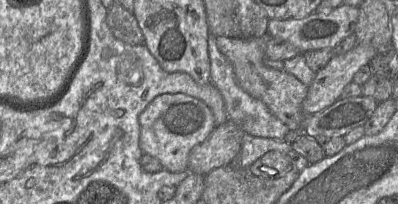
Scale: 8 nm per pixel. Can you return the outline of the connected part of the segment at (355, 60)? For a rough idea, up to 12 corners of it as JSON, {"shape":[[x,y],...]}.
{"shape":[[357,44],[319,70],[302,103],[306,115],[338,99],[378,52]]}

